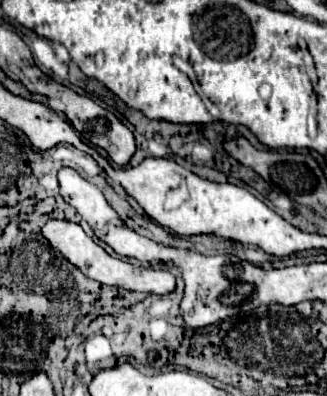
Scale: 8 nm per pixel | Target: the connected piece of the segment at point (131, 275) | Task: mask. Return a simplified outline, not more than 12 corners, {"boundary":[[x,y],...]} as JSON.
{"boundary":[[48,221],[42,235],[86,277],[166,295],[168,271],[108,255],[78,223]]}

